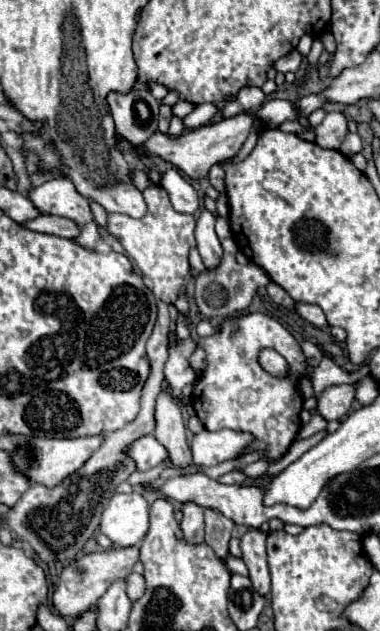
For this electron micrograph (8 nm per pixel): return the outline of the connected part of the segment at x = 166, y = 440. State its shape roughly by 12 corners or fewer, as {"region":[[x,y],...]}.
{"region":[[157,397],[155,439],[175,467],[193,463],[181,401]]}

